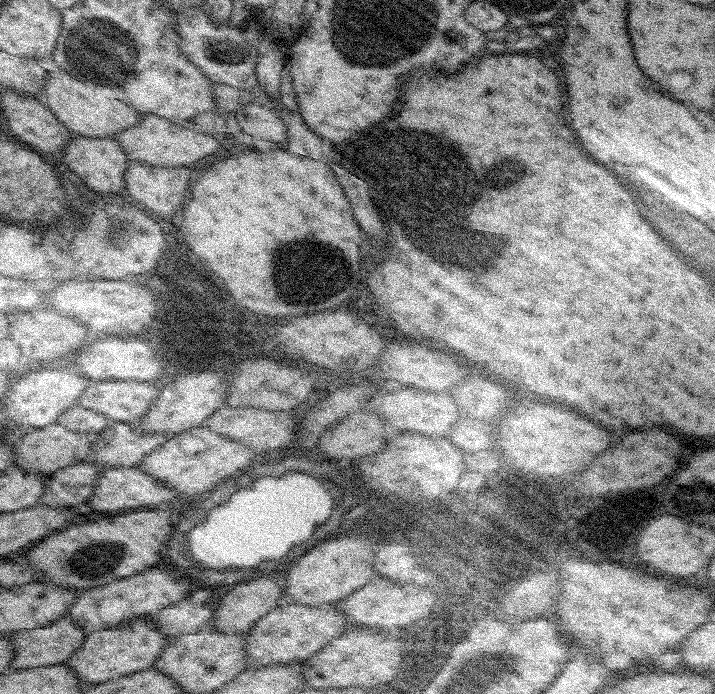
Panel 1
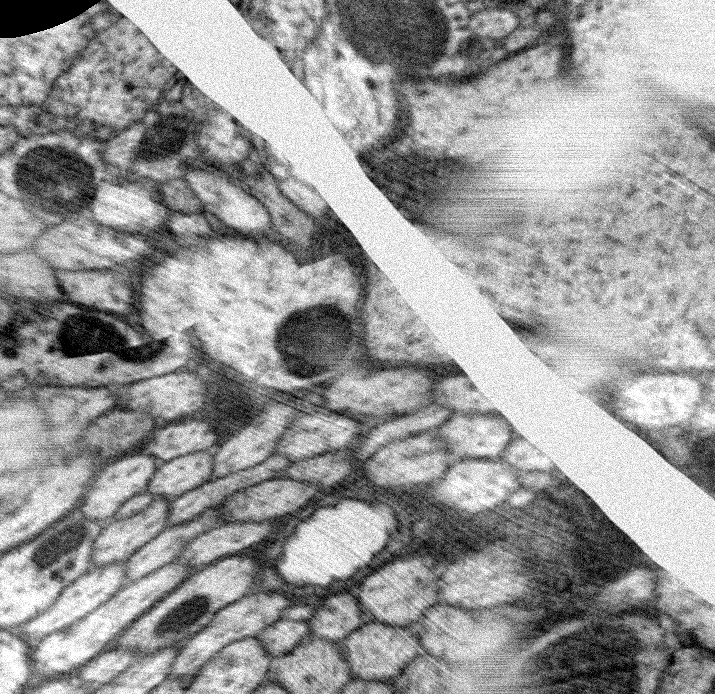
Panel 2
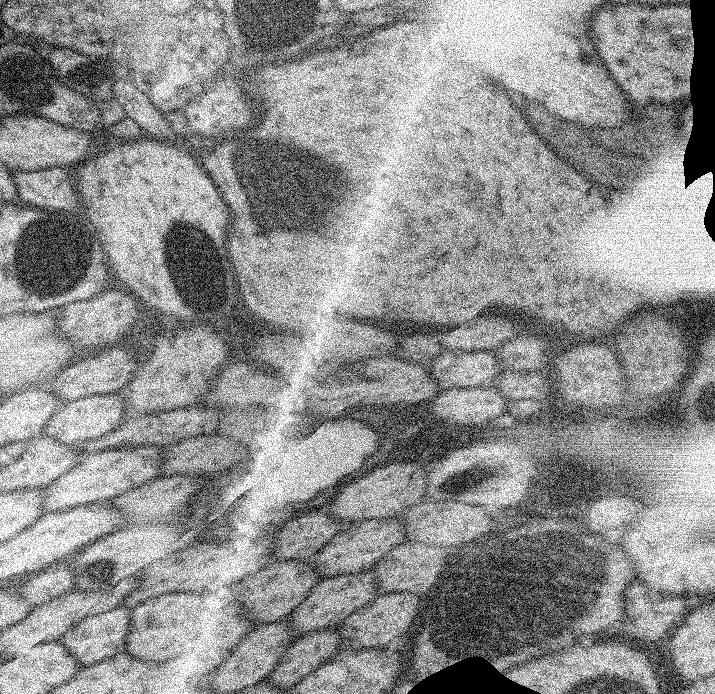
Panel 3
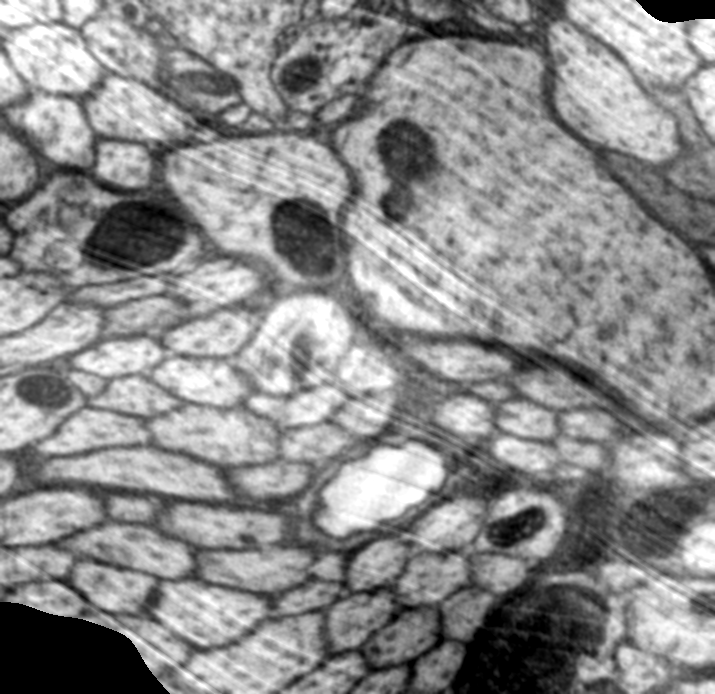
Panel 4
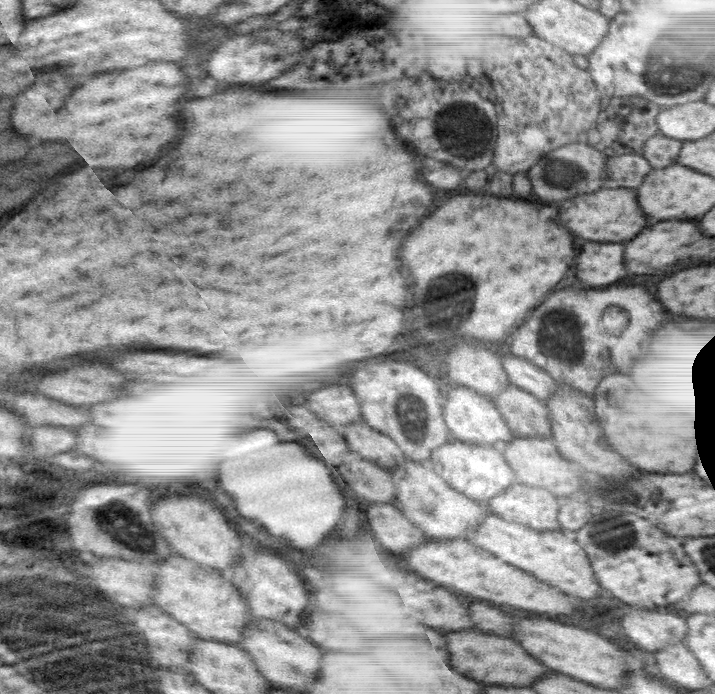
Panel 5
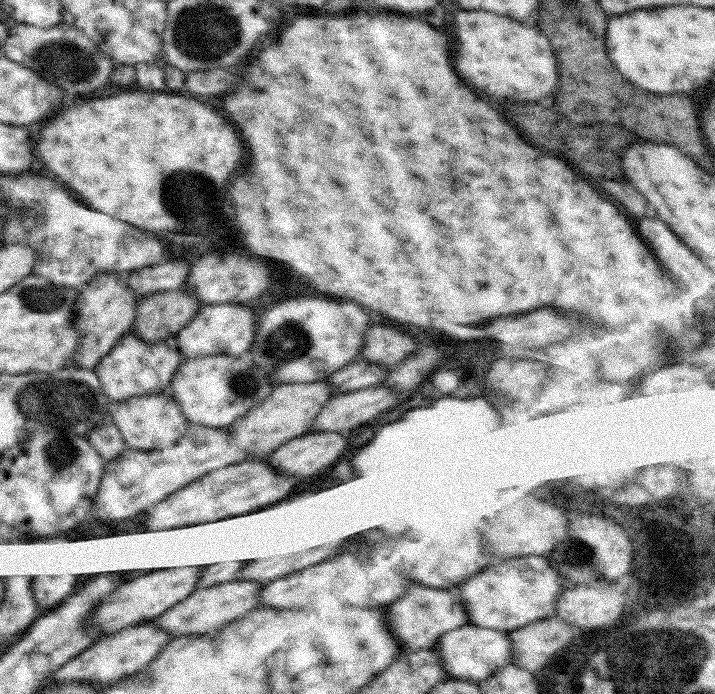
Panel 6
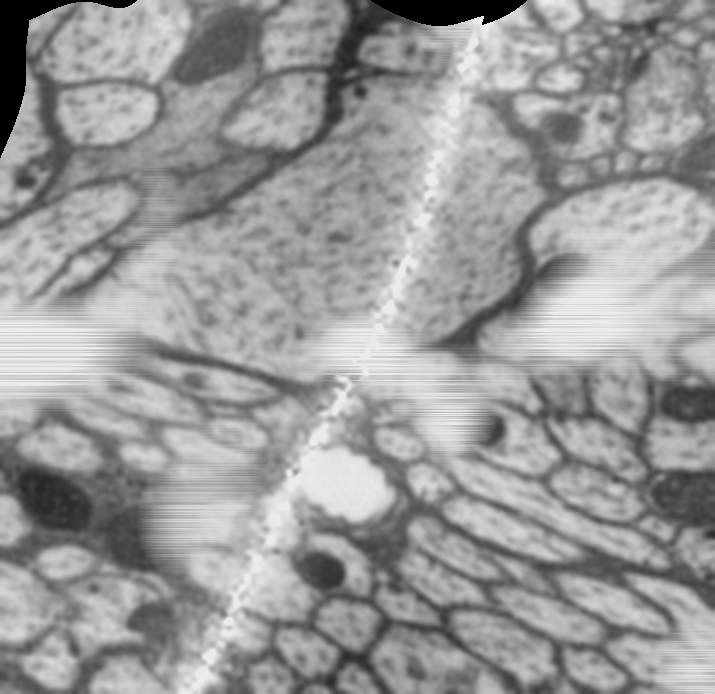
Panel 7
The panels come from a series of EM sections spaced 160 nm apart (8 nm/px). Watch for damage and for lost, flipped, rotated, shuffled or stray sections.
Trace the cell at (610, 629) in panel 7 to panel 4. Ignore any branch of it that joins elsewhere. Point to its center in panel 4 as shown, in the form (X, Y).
(146, 551)

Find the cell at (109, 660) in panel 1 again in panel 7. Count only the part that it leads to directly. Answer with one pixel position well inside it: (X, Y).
(497, 639)

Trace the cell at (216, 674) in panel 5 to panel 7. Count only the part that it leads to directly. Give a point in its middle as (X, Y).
(315, 659)

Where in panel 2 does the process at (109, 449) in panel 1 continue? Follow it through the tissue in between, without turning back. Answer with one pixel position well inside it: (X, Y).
(208, 497)

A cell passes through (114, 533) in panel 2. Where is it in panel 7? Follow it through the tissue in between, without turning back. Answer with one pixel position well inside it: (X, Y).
(593, 492)

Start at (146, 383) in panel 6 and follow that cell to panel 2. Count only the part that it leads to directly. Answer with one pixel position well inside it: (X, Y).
(113, 488)

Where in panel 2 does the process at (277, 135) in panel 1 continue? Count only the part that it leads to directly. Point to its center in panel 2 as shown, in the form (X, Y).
(226, 202)

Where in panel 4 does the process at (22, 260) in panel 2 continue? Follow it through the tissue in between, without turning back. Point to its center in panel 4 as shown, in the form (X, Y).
(60, 127)

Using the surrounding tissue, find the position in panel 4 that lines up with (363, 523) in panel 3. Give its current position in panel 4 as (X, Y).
(411, 568)

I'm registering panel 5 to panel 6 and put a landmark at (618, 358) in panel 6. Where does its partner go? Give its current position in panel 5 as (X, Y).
(16, 401)

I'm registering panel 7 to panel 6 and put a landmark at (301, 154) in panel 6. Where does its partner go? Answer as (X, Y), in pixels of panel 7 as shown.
(452, 240)

